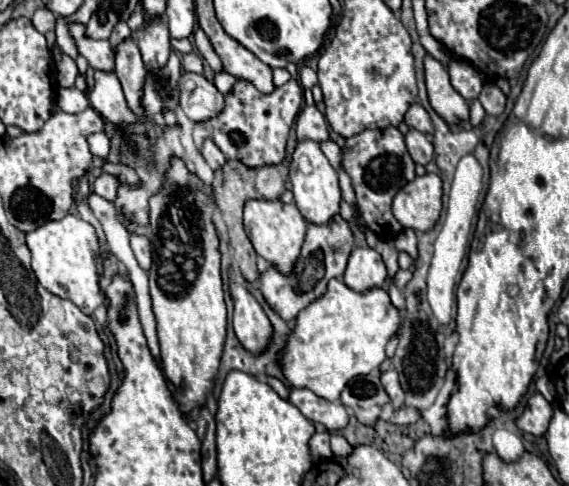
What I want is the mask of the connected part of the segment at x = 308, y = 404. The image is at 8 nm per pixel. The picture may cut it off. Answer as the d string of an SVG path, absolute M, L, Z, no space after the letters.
M290 389L290 403L296 405L308 421L322 423L328 431L338 431L348 425L348 411L342 403L326 401L308 389Z

